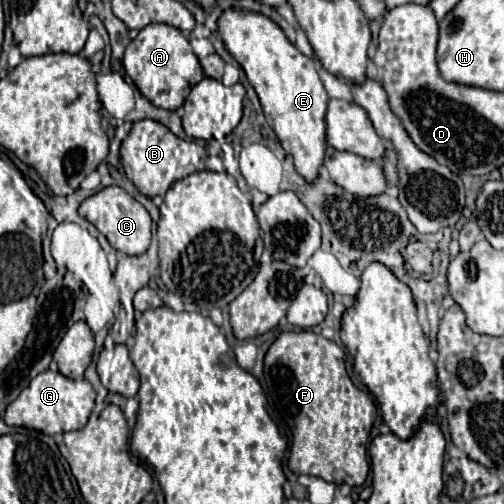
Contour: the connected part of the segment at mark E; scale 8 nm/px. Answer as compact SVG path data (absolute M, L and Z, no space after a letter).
M227 8L219 16L217 26L225 48L241 64L249 84L255 88L265 120L277 134L283 150L293 156L295 170L305 180L313 180L325 156L325 108L329 102L317 72L317 60L299 52L265 14Z

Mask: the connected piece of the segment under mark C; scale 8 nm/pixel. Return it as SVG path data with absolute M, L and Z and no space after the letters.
M107 186L107 188L99 190L97 194L89 196L79 206L79 214L85 216L109 240L109 244L115 250L119 250L127 256L141 256L141 254L147 252L151 243L151 216L123 188Z

